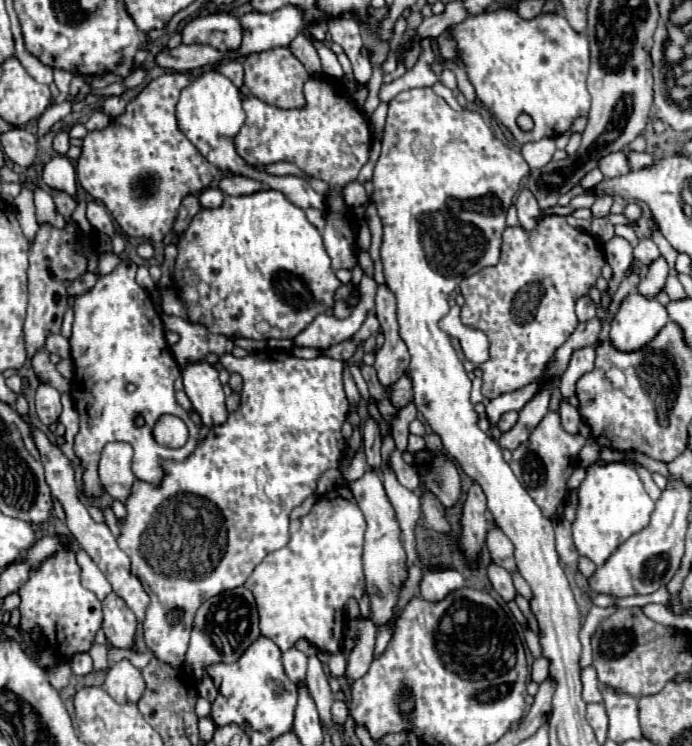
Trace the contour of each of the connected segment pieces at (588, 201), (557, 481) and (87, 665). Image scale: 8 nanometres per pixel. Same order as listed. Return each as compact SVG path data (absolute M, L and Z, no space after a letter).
M586 191L585 193L574 197L568 204L569 207L574 209L580 208L590 208L595 201L595 197L593 197L590 191Z
M548 411L538 427L532 431L530 439L512 451L510 467L516 479L520 481L520 485L524 485L524 489L530 493L530 497L536 501L546 517L554 517L556 509L568 501L566 481L576 467L576 459L584 443L586 439L582 435L572 435L564 431L558 411Z
M74 653L68 663L75 675L84 676L92 672L92 658L88 653Z

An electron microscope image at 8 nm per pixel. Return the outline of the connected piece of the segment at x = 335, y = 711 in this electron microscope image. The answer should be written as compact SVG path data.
M336 701L336 703L332 705L332 721L334 721L336 725L344 725L346 717L348 717L348 707L346 707L346 703L344 703L344 701Z

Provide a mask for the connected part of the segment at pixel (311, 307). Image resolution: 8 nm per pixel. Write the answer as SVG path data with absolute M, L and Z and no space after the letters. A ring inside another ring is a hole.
M262 189L252 195L226 195L224 203L216 209L202 209L180 235L178 257L174 265L174 289L180 295L188 321L200 323L212 333L226 335L230 339L294 339L304 331L316 315L324 313L334 305L334 293L340 287L336 279L330 257L324 249L322 235L306 219L304 211L290 203L276 189ZM206 283L210 287L208 295L198 293L198 285ZM266 321L270 325L268 333L258 331L258 323Z

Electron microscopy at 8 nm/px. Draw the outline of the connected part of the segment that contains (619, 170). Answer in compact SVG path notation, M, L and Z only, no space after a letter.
M616 151L616 153L610 153L610 155L600 157L598 169L600 169L602 175L608 177L608 179L630 173L630 169L628 169L628 159L626 159L626 153L624 153L624 151Z

